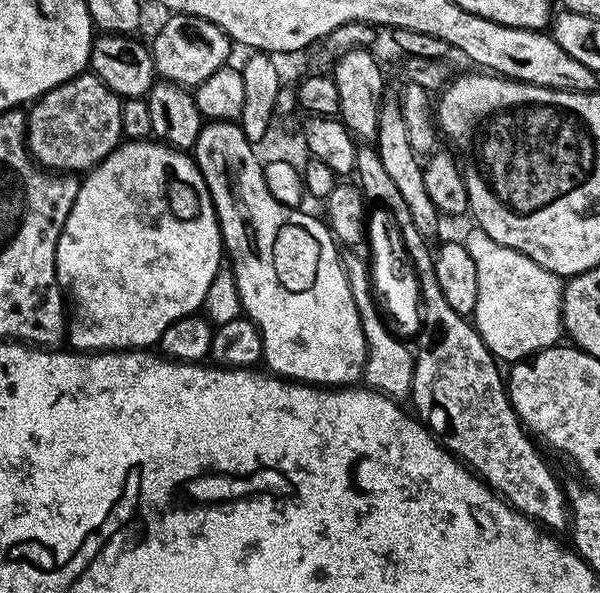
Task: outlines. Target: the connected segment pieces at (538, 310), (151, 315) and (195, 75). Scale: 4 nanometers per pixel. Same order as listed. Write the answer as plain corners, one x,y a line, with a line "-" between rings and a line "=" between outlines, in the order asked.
478,226
473,227
473,232
462,236
462,243
466,246
470,258
474,258
474,270
478,274
474,327
493,357
500,362
519,362
544,348
553,347
559,341
556,339
562,336
561,277
538,266
538,262
526,258
526,254
494,242
494,238
486,235
=
138,140
138,141
125,141
120,145
117,145
116,149
105,158
101,164
97,164
96,167
91,169
87,175
80,180
80,189
78,190
78,198
74,198
74,206
70,210
70,214
66,218
64,223
64,229
62,234
58,238
58,246
56,247
56,283
60,285
61,289
70,297
70,304
76,307
76,316
80,321
76,324
76,344
77,349
80,350
144,350
149,346
147,344
155,345
163,336
165,330
170,327
171,324
175,324
177,320
182,320
193,315
192,312
203,305
206,298
207,291
210,290
211,283
214,282
216,275
222,271
222,257
225,255
224,240
220,236
220,223
216,217
216,211
212,205
212,199
210,198
210,190
206,186
206,182
202,178
200,173
200,167
195,164
195,161
181,149
176,149
168,146
167,144
157,140
=
172,14
167,17
169,20
156,32
156,37
150,40
152,57
156,63
156,75
163,78
167,83
179,84
189,90
195,89
196,85
206,82
214,70
225,67
229,63
228,55
234,49
233,41
229,40
227,34
214,22
206,22
206,18
194,18
193,16
182,16

